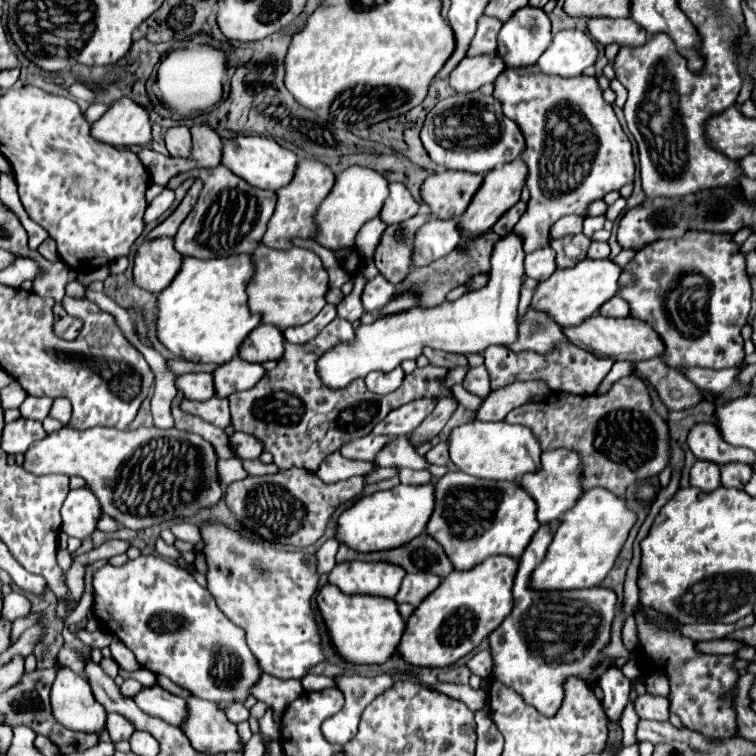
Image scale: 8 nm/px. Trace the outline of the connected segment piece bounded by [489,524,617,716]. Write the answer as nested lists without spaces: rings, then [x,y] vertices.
[[[549,524],[541,526],[533,534],[515,574],[513,610],[489,636],[495,664],[493,674],[545,716],[553,716],[561,706],[565,676],[581,676],[591,684],[609,666],[607,662],[603,662],[597,670],[591,670],[591,666],[599,662],[601,648],[609,642],[609,630],[617,600],[613,590],[601,586],[589,588],[585,592],[531,592],[527,588],[529,576],[545,558],[551,536],[553,528]]]

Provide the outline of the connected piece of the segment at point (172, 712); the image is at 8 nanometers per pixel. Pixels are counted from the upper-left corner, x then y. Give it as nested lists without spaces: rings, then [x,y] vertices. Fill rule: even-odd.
[[[153,686],[153,688],[143,688],[139,694],[133,696],[135,704],[147,712],[149,716],[157,716],[173,726],[183,726],[187,720],[187,702],[167,690],[163,690],[161,686]]]

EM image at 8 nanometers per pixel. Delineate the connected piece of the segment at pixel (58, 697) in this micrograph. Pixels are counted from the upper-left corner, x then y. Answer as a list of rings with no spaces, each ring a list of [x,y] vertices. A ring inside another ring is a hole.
[[[61,668],[51,688],[53,716],[69,730],[101,736],[107,730],[107,712],[97,704],[89,682]]]

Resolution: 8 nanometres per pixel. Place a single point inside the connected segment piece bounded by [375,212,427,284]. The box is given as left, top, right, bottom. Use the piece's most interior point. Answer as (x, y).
(392, 255)

